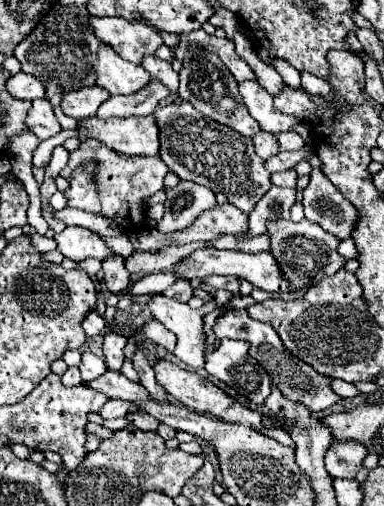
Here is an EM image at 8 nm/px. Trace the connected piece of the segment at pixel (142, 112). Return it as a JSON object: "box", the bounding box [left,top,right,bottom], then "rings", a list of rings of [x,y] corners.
{"box":[96,80,170,120],"rings":[[[152,80],[148,88],[142,88],[134,96],[110,96],[104,104],[100,104],[96,116],[102,120],[110,118],[128,118],[128,116],[148,116],[154,112],[158,102],[166,98],[170,92],[158,80]]]}

